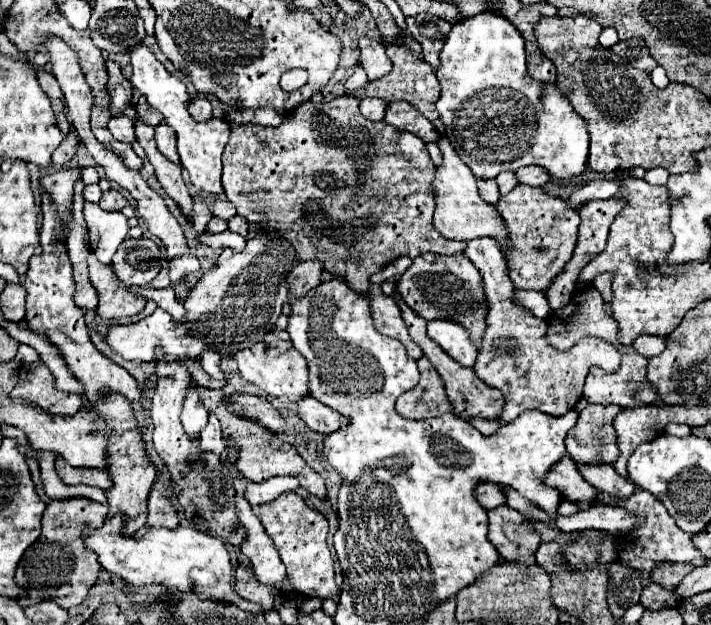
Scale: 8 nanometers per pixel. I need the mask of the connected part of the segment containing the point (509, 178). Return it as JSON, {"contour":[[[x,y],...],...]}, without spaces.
{"contour":[[[502,171],[502,173],[498,173],[496,181],[498,181],[498,191],[500,191],[500,195],[506,195],[506,193],[516,185],[516,177],[514,177],[512,171]]]}

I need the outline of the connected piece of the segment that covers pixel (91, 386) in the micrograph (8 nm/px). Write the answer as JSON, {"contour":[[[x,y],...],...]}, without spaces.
{"contour":[[[40,187],[42,193],[42,213],[44,213],[44,223],[40,231],[40,245],[42,253],[30,259],[30,269],[26,273],[24,287],[28,291],[26,295],[26,323],[30,329],[44,331],[48,339],[62,351],[62,357],[66,359],[68,367],[72,373],[84,383],[86,395],[92,403],[102,395],[102,389],[110,387],[112,391],[128,397],[128,401],[138,401],[140,399],[140,389],[136,387],[134,377],[108,357],[104,357],[90,341],[88,327],[84,323],[84,313],[76,307],[72,301],[74,293],[74,281],[72,281],[72,263],[68,259],[66,245],[60,241],[62,231],[60,231],[60,219],[56,209],[52,207],[50,195]]]}

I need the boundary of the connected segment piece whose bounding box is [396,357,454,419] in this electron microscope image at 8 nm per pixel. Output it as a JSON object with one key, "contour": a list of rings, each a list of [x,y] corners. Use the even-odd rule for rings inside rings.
{"contour":[[[428,357],[418,359],[420,381],[412,391],[406,391],[396,401],[396,411],[406,419],[424,419],[438,417],[442,413],[452,413],[452,405],[446,397],[446,391],[440,375],[432,367]]]}

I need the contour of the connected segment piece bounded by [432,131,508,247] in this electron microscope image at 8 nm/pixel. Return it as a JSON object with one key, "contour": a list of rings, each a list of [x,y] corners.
{"contour":[[[440,131],[440,139],[436,141],[442,151],[442,165],[436,167],[436,175],[432,181],[432,193],[436,195],[436,211],[434,211],[434,227],[436,231],[452,241],[466,241],[468,237],[494,237],[502,247],[506,247],[508,233],[504,229],[502,217],[498,215],[496,207],[482,201],[476,189],[476,177],[470,167],[456,155],[454,147]]]}

